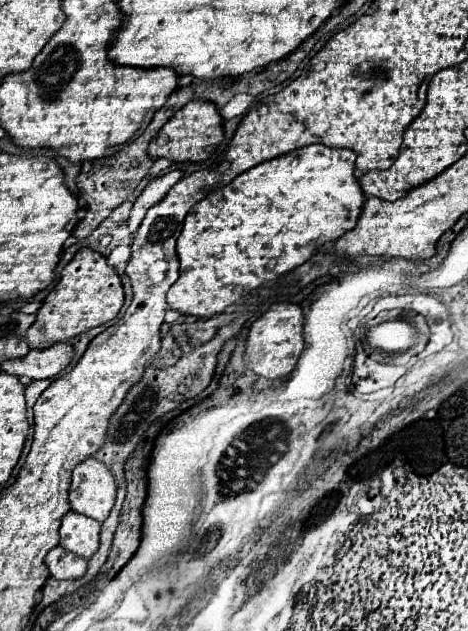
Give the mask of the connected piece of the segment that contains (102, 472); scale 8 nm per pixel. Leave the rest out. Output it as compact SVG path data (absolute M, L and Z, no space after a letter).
M89 457L73 469L69 505L73 511L97 519L99 523L107 519L115 503L115 479L107 467Z

